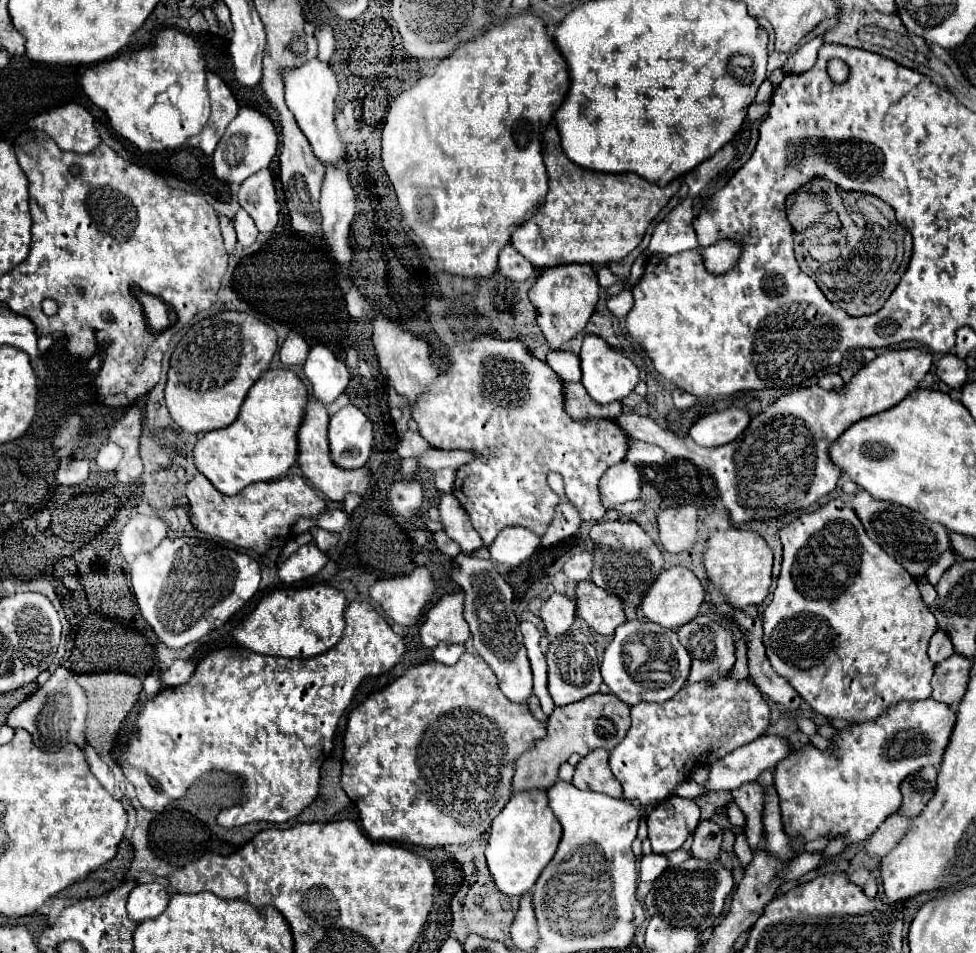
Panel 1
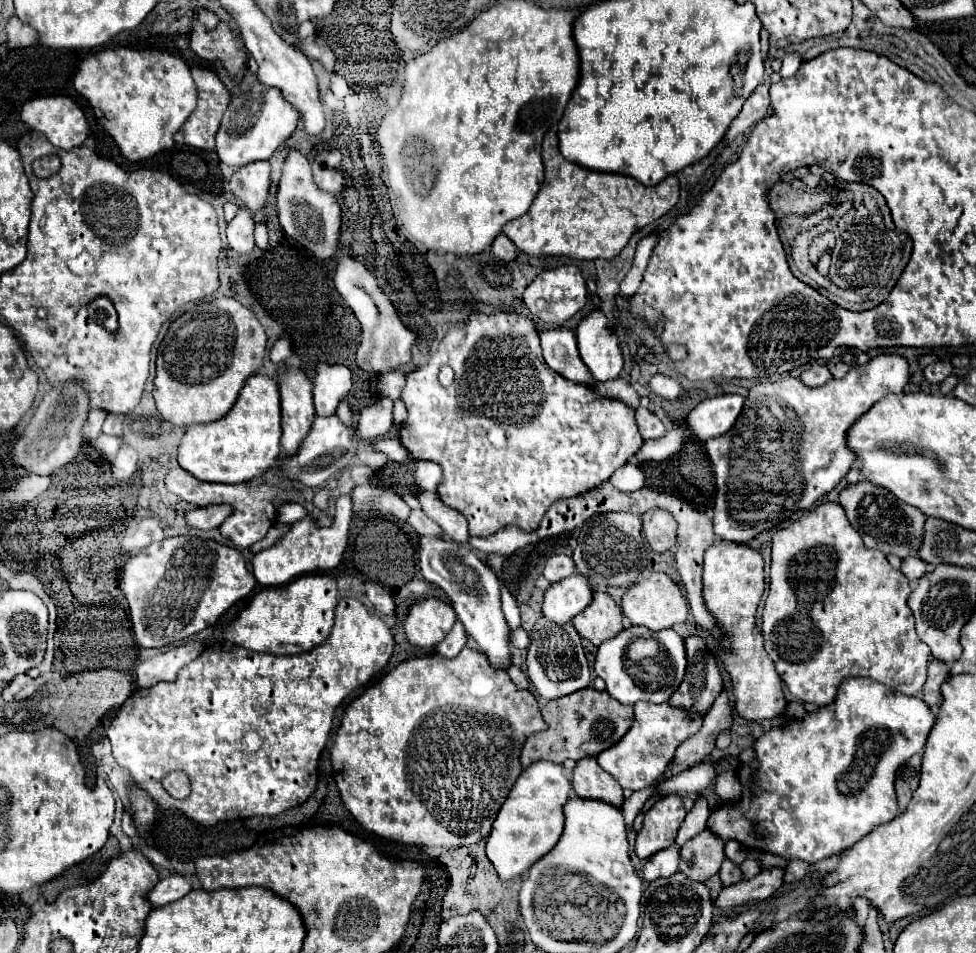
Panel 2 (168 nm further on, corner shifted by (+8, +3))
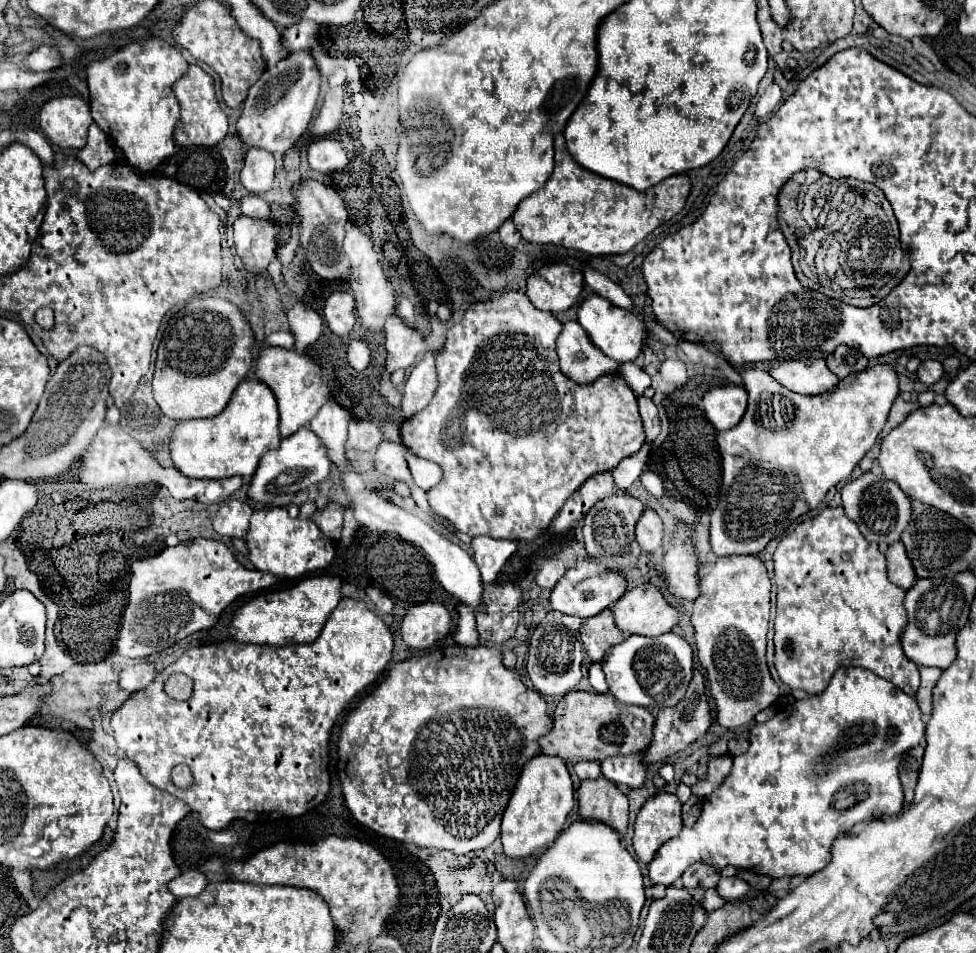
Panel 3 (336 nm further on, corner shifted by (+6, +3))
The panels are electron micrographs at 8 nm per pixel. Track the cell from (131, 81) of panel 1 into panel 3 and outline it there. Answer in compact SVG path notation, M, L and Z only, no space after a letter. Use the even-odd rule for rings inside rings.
M161 38L133 42L133 44L125 46L123 50L119 50L117 54L113 54L105 60L93 62L87 68L87 86L89 86L89 74L91 74L91 116L93 116L93 120L107 136L111 136L115 140L115 144L121 148L121 152L125 154L129 164L141 172L155 170L163 160L167 160L169 156L173 156L177 152L177 146L173 140L173 130L179 120L181 106L173 94L173 84L185 76L187 68L189 68L189 64L181 56L180 50L167 44ZM121 64L125 64L125 70L119 68Z

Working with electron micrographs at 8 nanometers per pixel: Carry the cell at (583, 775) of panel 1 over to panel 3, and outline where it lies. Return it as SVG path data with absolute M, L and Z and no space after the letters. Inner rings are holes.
M599 776L593 780L583 780L577 790L579 800L579 816L593 818L601 822L609 822L619 834L627 830L627 796L615 786L607 782L607 778Z

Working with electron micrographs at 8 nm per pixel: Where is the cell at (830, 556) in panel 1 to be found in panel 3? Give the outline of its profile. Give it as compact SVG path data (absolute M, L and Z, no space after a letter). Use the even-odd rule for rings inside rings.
M837 506L837 508L825 508L817 516L807 518L801 524L797 524L797 528L779 542L779 546L777 546L775 554L773 554L773 562L775 562L775 584L777 584L777 614L775 614L775 638L773 638L775 640L775 668L779 672L779 678L791 690L805 690L811 696L821 694L829 686L835 670L839 670L843 666L861 666L861 668L867 668L867 670L879 674L881 678L889 680L893 686L897 686L899 690L903 690L905 694L911 694L911 696L919 690L919 684L921 684L919 666L915 662L911 662L905 656L903 648L901 648L901 634L903 634L903 630L907 626L907 614L905 614L905 608L903 608L905 590L899 588L899 586L895 586L887 578L887 558L879 552L879 548L875 544L867 542L863 538L863 534L859 534L859 528L855 526L855 522L851 522L845 516L845 512L843 512L841 506Z

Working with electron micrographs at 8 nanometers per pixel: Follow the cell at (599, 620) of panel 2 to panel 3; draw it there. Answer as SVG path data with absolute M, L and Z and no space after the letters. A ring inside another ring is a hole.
M607 608L599 612L595 618L585 618L581 622L581 642L593 662L599 662L607 648L625 640L623 632L613 622L613 612Z

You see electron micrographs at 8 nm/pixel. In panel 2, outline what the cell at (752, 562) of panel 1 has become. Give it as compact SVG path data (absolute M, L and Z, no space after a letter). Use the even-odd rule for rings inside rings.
M715 540L715 544L705 552L703 600L719 626L719 630L713 632L717 640L715 650L731 676L735 710L745 720L771 720L787 706L781 678L765 652L763 634L757 632L755 626L755 612L763 590L763 556L757 550L745 544Z

